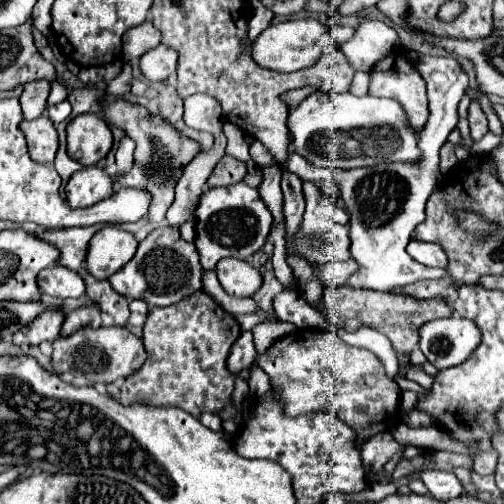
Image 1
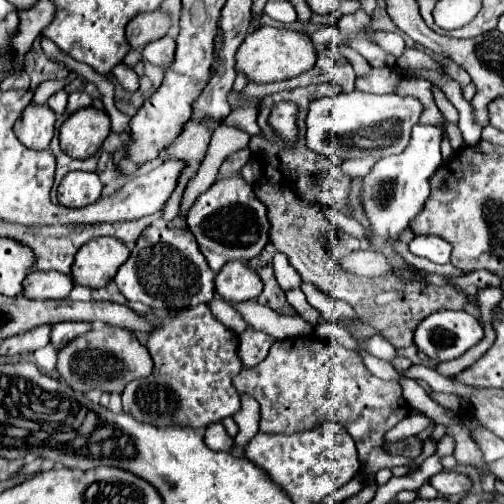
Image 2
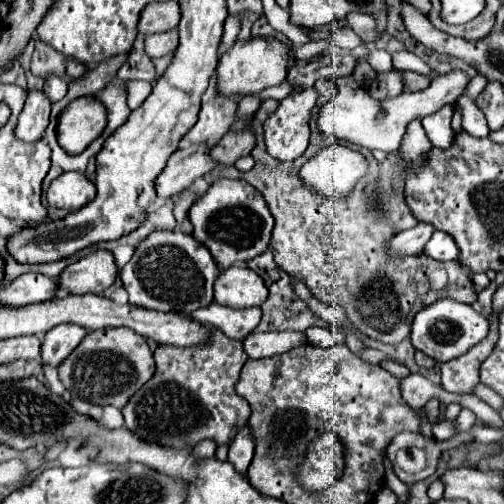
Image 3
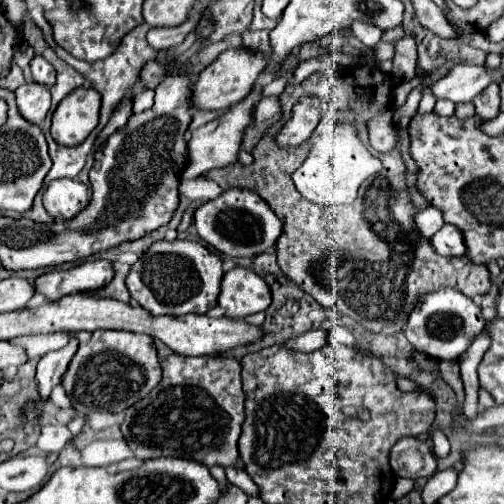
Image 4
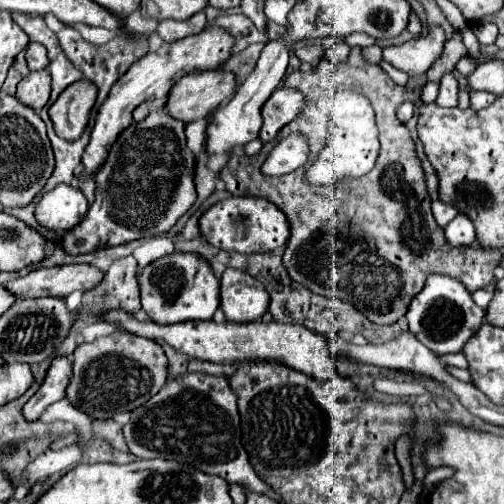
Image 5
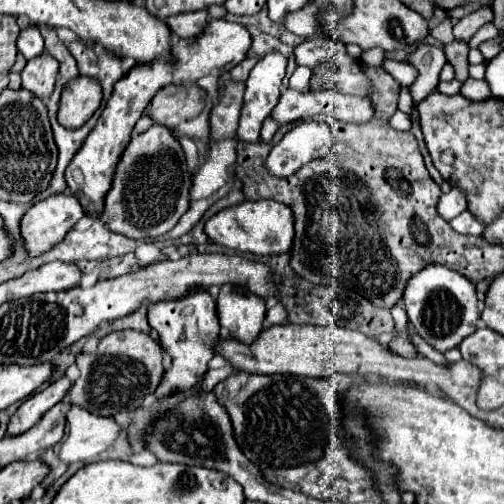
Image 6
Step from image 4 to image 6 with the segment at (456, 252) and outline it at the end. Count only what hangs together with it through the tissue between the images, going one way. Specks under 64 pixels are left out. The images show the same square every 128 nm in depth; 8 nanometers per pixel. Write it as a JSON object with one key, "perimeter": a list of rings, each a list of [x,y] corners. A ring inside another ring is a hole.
{"perimeter":[[[464,210],[458,218],[450,220],[450,226],[462,234],[482,234],[484,232],[484,222],[480,222],[480,218],[476,218],[470,210]]]}

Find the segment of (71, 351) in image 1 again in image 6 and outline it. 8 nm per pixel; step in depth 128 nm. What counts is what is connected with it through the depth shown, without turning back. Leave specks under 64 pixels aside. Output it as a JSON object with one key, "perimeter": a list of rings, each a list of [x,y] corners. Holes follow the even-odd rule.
{"perimeter":[[[120,330],[106,334],[100,340],[98,350],[90,356],[78,354],[76,364],[80,368],[80,378],[68,392],[70,402],[102,416],[112,416],[120,410],[134,412],[136,408],[140,408],[146,396],[154,394],[164,374],[160,344],[152,340],[150,334],[138,330]]]}

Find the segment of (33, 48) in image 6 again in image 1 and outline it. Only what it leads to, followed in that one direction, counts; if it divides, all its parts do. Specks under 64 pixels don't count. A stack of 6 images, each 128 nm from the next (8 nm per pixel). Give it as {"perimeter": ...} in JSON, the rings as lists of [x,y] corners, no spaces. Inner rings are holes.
{"perimeter":[[[62,100],[60,104],[50,106],[50,108],[48,108],[48,116],[50,116],[50,120],[52,120],[54,124],[66,120],[66,118],[70,116],[70,102],[68,102],[68,100]]]}

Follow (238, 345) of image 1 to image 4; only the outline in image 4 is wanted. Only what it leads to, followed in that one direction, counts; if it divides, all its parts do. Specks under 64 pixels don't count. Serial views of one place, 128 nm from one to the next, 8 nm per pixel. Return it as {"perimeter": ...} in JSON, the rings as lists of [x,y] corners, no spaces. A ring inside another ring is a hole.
{"perimeter":[[[320,328],[320,330],[312,330],[312,332],[306,332],[298,338],[290,338],[284,346],[292,348],[292,350],[302,350],[302,352],[310,352],[310,350],[318,350],[322,346],[328,344],[328,330]]]}

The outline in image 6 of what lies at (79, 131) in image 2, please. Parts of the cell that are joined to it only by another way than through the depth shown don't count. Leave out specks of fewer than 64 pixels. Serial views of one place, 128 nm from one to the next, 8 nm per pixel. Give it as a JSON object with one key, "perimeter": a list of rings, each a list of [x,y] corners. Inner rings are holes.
{"perimeter":[[[78,76],[64,86],[58,122],[66,128],[80,128],[102,104],[102,88],[96,78]]]}

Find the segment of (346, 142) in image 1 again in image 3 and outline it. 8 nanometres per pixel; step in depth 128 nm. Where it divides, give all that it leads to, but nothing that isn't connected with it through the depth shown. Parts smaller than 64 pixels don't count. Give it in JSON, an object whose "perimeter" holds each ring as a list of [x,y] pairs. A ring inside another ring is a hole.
{"perimeter":[[[452,70],[448,74],[434,76],[426,90],[412,92],[412,94],[404,92],[404,94],[400,94],[396,98],[388,98],[388,100],[374,100],[368,92],[364,92],[356,84],[354,78],[338,78],[334,82],[338,86],[338,94],[320,110],[320,116],[318,116],[320,130],[334,140],[348,140],[352,144],[360,144],[370,150],[378,148],[384,152],[394,152],[400,148],[402,136],[406,132],[406,124],[412,118],[428,116],[428,114],[436,112],[444,104],[454,104],[456,96],[460,96],[460,92],[466,94],[466,88],[470,84],[470,76],[462,70]],[[380,108],[386,110],[386,118],[376,122],[376,114]]]}

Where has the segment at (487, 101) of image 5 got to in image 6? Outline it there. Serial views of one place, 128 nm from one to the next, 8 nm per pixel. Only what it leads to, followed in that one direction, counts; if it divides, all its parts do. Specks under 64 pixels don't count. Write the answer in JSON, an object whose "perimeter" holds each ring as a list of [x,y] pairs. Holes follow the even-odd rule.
{"perimeter":[[[468,78],[468,80],[462,84],[460,94],[466,96],[468,100],[474,100],[474,102],[482,102],[482,100],[492,98],[492,92],[490,92],[490,88],[488,88],[488,82],[486,82],[486,80],[476,80],[476,78]]]}

